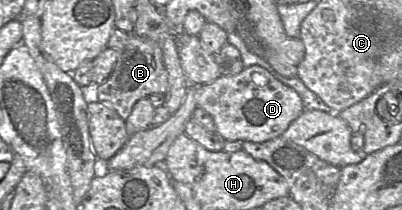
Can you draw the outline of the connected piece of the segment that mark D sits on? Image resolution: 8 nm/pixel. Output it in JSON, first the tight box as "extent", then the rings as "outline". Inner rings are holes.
{"extent":[196,65,305,142],"outline":[[[257,65],[196,87],[196,103],[212,116],[216,132],[225,141],[264,142],[279,137],[305,110],[301,97],[294,89]]]}

